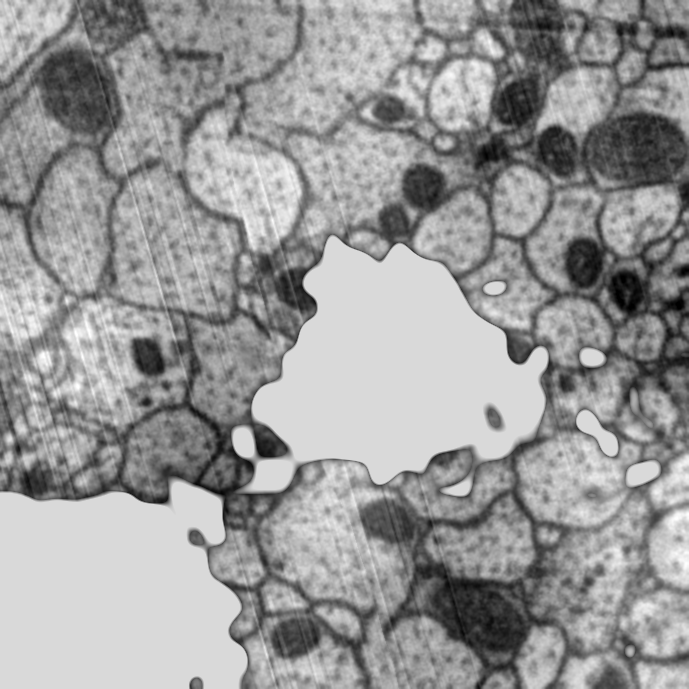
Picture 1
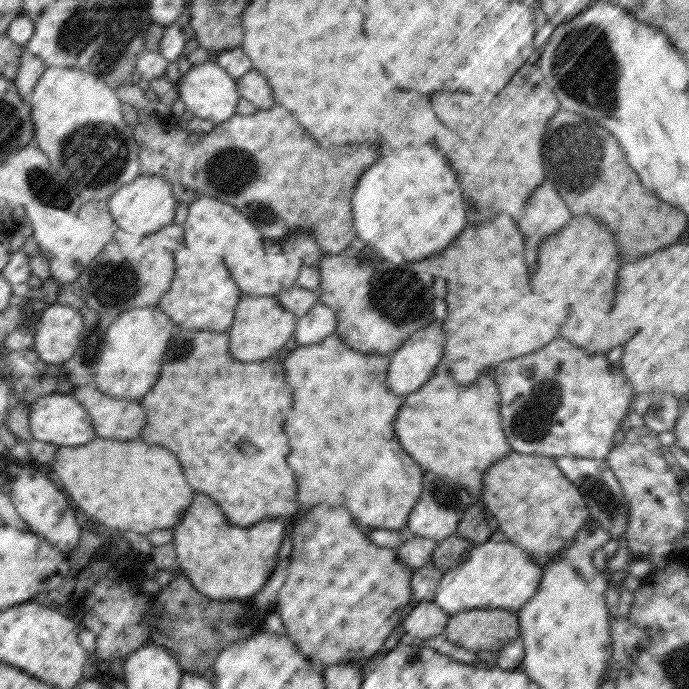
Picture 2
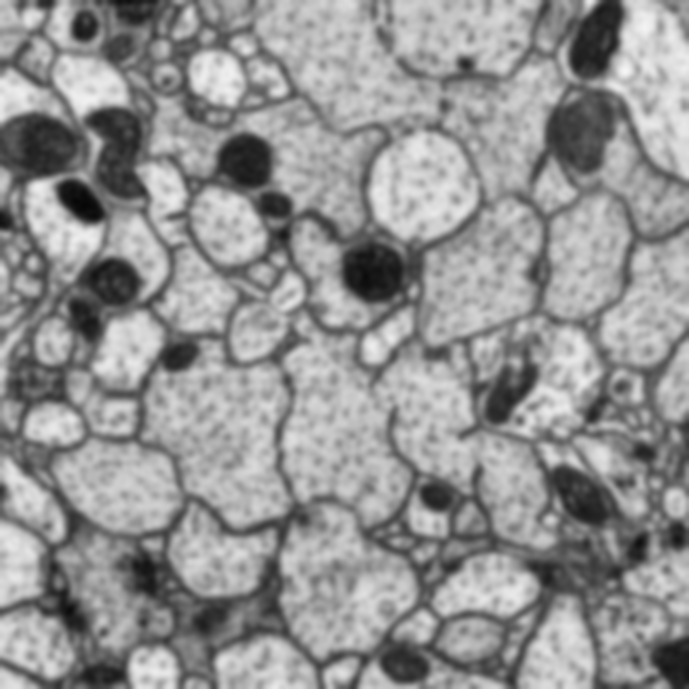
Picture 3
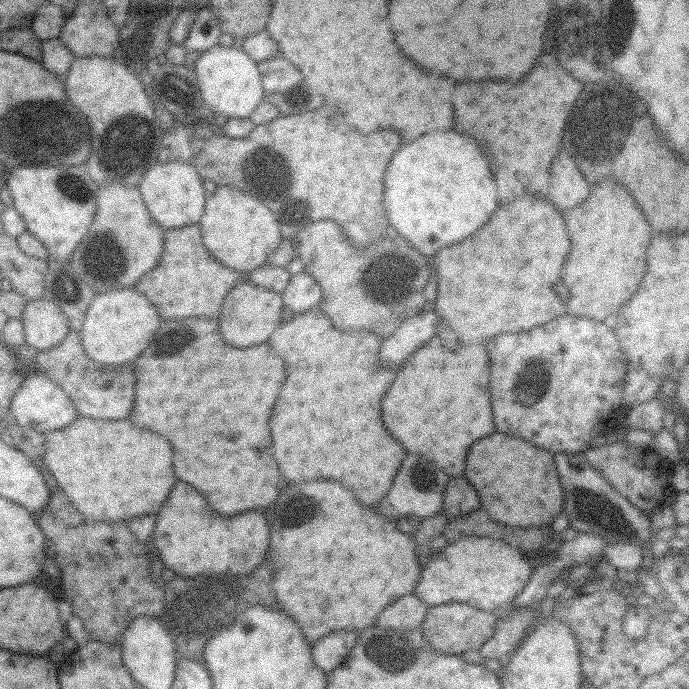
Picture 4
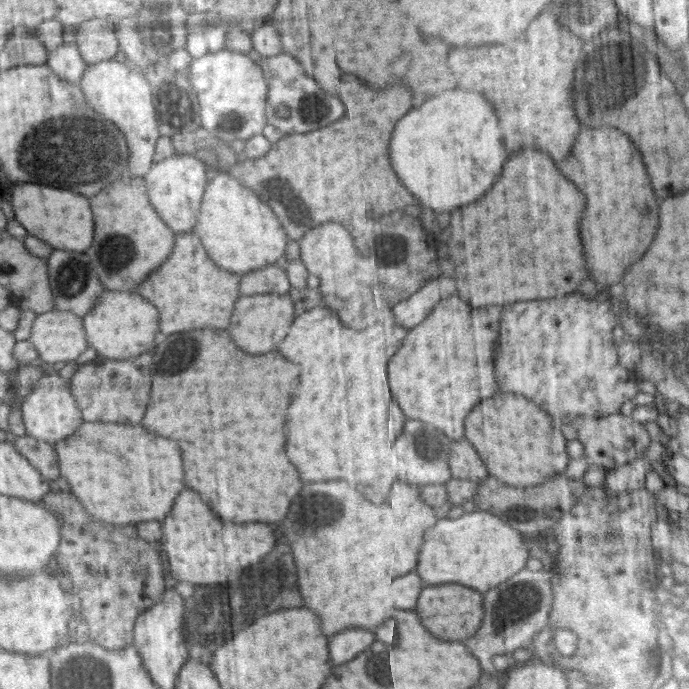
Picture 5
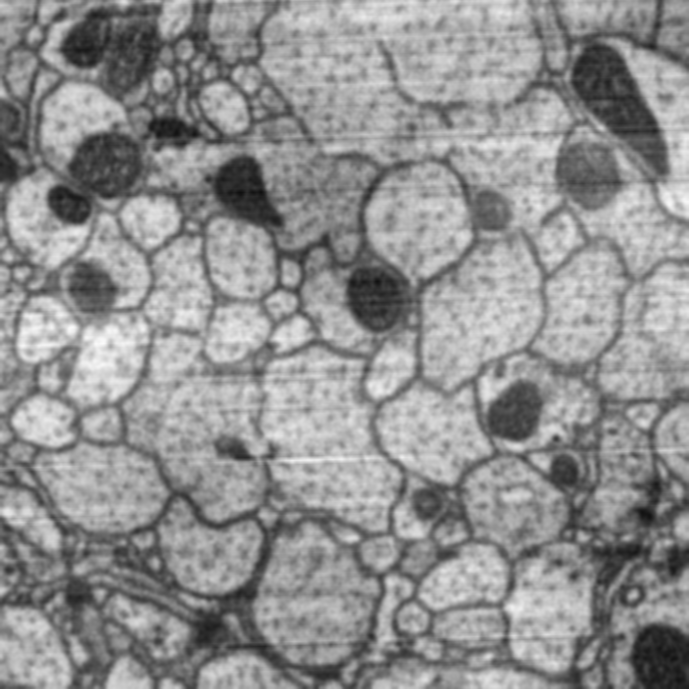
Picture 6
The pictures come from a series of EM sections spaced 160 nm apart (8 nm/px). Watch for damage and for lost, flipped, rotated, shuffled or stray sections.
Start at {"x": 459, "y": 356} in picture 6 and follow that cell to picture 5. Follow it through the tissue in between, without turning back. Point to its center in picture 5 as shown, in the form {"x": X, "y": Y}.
{"x": 522, "y": 243}

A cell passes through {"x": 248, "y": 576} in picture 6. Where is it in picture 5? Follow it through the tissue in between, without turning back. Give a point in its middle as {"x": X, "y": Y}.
{"x": 201, "y": 549}

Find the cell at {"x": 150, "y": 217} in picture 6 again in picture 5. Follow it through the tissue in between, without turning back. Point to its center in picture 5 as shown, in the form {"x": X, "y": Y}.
{"x": 175, "y": 186}

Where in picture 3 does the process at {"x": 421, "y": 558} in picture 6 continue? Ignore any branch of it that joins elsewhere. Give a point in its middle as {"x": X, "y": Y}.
{"x": 454, "y": 549}

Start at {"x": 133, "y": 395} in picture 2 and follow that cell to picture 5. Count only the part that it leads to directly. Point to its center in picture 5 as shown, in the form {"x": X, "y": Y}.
{"x": 122, "y": 325}

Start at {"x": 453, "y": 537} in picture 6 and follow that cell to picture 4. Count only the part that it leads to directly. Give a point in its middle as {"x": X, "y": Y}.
{"x": 516, "y": 483}

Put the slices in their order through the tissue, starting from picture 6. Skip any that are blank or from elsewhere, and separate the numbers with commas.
6, 2, 3, 4, 1, 5

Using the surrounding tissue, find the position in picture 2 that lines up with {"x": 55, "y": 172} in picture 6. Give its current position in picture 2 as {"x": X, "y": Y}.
{"x": 36, "y": 168}

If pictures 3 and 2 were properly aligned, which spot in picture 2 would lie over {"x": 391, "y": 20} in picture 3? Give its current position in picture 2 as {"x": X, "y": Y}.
{"x": 384, "y": 28}

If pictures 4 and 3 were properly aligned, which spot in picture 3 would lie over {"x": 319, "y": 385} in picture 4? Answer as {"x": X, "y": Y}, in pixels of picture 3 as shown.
{"x": 331, "y": 397}

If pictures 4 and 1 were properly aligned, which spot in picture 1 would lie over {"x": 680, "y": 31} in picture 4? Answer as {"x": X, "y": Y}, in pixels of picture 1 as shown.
{"x": 4, "y": 15}

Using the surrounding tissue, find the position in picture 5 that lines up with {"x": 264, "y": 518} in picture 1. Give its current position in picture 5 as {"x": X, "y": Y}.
{"x": 418, "y": 516}

